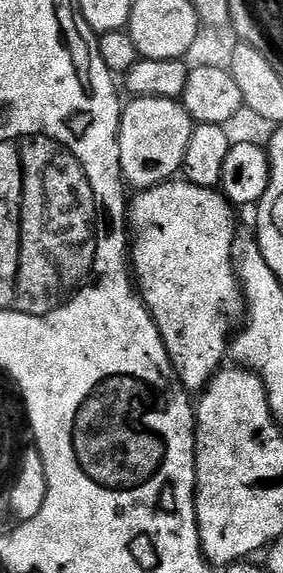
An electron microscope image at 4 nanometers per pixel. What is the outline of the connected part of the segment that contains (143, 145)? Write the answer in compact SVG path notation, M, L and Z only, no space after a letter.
M140 96L130 102L119 117L119 171L132 189L142 190L172 179L182 169L193 121L175 98Z

